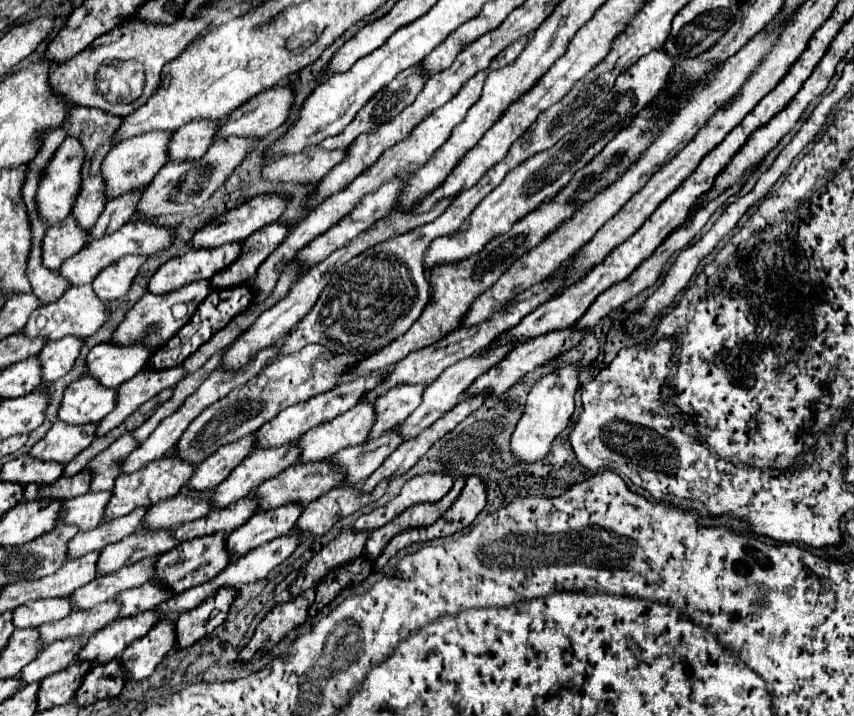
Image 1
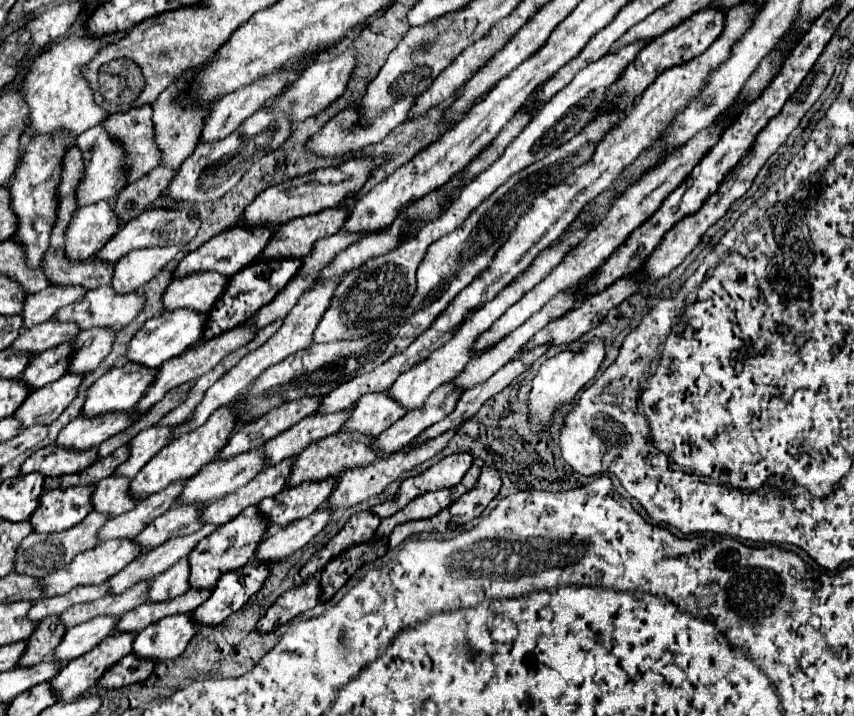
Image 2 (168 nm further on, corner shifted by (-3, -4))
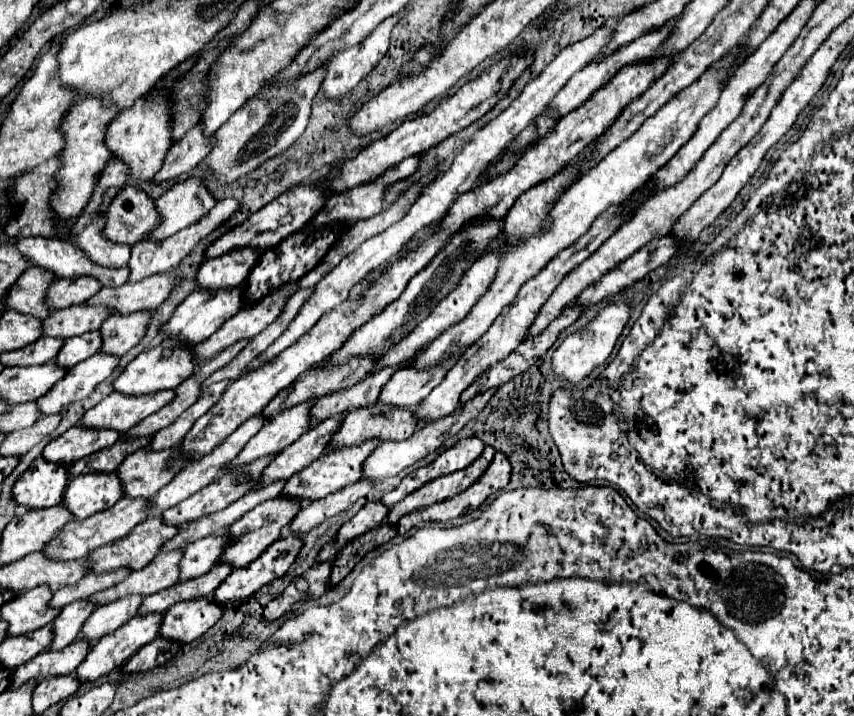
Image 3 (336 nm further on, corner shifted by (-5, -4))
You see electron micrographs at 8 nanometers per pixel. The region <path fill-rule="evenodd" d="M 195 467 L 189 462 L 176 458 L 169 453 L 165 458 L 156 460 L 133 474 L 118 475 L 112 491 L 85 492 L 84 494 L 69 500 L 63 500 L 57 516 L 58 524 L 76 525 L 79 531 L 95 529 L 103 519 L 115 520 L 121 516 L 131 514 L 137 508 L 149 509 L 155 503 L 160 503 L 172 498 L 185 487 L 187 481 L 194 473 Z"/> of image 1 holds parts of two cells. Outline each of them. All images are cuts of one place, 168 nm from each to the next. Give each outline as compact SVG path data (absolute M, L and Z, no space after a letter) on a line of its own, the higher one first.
M169 453L165 458L156 460L133 474L118 475L112 487L111 498L106 509L104 509L104 519L115 520L121 516L131 514L137 508L149 509L155 503L160 503L168 498L172 498L185 487L187 481L194 473L195 467L189 462L184 462L176 458L176 455Z
M88 491L76 498L63 500L57 523L76 525L83 532L95 529L104 519L104 509L110 498L111 491Z

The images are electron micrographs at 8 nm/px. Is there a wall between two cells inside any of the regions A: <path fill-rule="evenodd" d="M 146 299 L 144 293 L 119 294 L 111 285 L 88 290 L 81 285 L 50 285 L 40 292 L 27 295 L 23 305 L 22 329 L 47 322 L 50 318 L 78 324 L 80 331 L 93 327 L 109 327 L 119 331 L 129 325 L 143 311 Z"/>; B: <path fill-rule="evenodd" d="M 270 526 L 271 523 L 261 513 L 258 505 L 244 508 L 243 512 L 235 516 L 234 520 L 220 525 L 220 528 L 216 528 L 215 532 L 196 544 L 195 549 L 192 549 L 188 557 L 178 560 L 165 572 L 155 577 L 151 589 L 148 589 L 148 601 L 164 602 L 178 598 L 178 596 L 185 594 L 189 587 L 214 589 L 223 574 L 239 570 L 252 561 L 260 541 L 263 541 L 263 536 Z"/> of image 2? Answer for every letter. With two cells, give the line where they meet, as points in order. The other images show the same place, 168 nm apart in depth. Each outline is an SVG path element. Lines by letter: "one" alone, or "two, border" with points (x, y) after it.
A: two, border (88, 290), (72, 303), (63, 305), (54, 316)
B: two, border (188, 557), (189, 572), (190, 586)

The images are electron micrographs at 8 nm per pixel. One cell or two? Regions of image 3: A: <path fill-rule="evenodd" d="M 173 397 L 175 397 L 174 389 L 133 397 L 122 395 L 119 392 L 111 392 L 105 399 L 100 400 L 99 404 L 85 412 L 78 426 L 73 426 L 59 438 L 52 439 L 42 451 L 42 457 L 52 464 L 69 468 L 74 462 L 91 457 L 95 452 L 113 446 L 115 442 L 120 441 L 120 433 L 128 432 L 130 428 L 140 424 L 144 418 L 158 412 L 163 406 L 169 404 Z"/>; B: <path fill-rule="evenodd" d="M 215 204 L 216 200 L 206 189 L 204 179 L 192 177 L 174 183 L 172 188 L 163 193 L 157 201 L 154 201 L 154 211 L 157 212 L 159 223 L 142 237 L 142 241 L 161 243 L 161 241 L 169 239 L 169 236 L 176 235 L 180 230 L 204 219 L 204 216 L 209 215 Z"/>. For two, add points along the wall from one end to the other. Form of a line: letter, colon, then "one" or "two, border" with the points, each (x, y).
A: two, border (77, 426), (83, 429), (105, 429), (119, 433)
B: one

